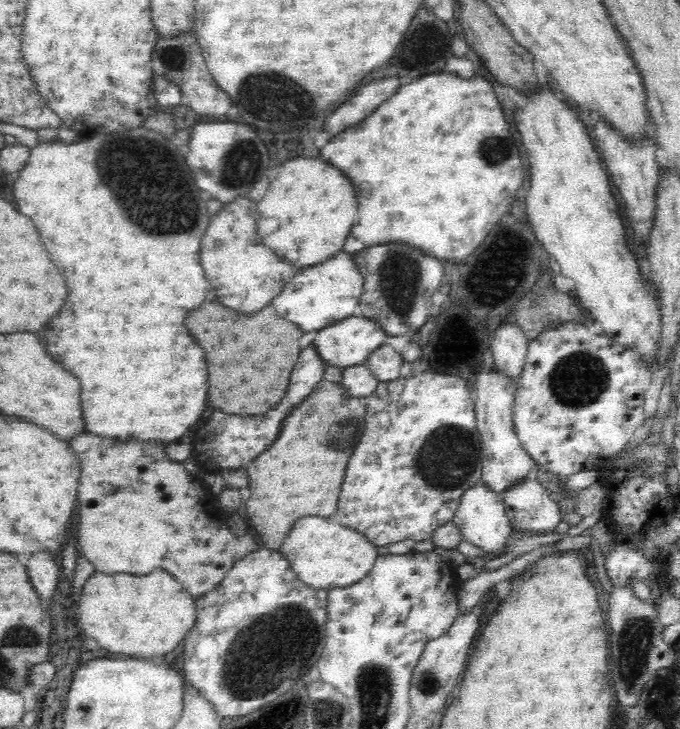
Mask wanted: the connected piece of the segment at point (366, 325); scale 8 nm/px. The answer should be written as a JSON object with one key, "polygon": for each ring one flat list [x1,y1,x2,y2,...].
{"polygon":[[355,314,336,324,318,330,311,346,325,366,346,369,354,366,364,366,373,351,382,347,385,334,374,322]]}

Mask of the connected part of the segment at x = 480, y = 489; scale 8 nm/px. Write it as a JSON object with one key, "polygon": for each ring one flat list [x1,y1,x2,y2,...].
{"polygon":[[481,481,462,496,453,521,460,529,463,541,481,550,484,554,488,554,488,556,498,556,506,548,508,540,514,534,514,530,505,513,504,502,487,490]]}

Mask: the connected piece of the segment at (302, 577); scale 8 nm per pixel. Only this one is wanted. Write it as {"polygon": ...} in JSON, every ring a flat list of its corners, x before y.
{"polygon":[[302,518,293,524,290,534,286,535,277,550,288,567,294,571,298,581,311,590,330,591,353,586,364,578,379,558,376,547,372,546,361,534,344,528,336,518]]}

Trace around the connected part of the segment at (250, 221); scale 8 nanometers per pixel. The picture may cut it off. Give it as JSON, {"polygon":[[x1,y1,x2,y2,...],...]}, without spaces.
{"polygon":[[236,198,232,204,224,206,218,216,211,217,201,242,206,278,216,288,222,304,250,313,276,298,284,290,285,284,299,272,263,245,257,231,257,220,257,202,250,198]]}

